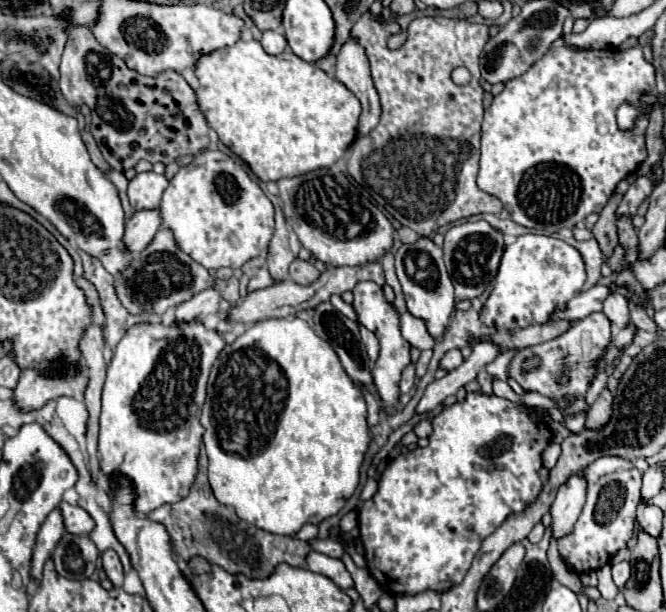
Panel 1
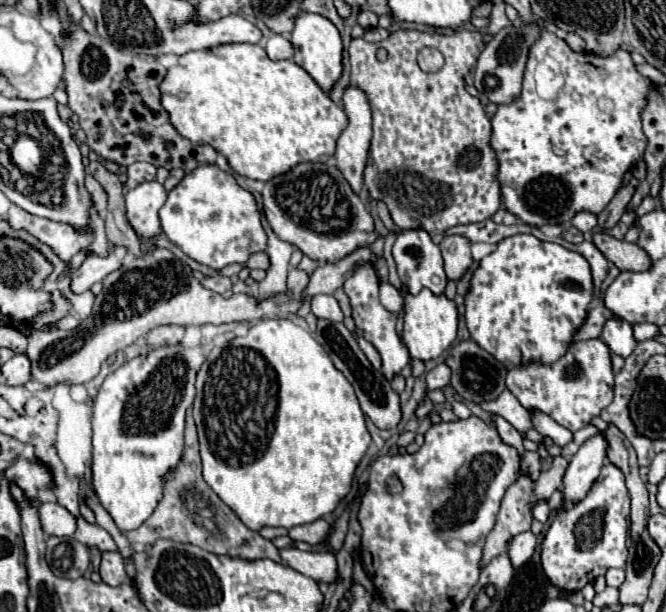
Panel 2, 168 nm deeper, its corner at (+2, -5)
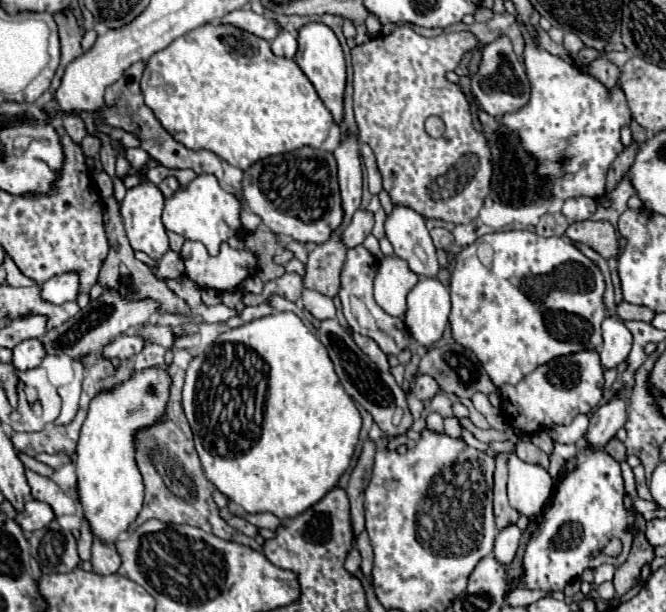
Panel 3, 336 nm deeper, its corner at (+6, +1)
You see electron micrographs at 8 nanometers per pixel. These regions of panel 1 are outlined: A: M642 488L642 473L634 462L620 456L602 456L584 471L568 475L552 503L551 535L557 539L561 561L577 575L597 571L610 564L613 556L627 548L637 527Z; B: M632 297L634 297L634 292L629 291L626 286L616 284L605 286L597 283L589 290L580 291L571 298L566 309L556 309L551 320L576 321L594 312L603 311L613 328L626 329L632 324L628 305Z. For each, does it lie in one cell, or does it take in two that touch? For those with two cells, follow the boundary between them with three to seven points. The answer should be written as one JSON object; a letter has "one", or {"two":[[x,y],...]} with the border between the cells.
{"A":{"two":[[583,472],[587,484],[584,503],[579,515],[571,526],[571,530],[557,539]]},"B":{"two":[[627,301],[619,293],[613,292],[602,303],[602,310]]}}

